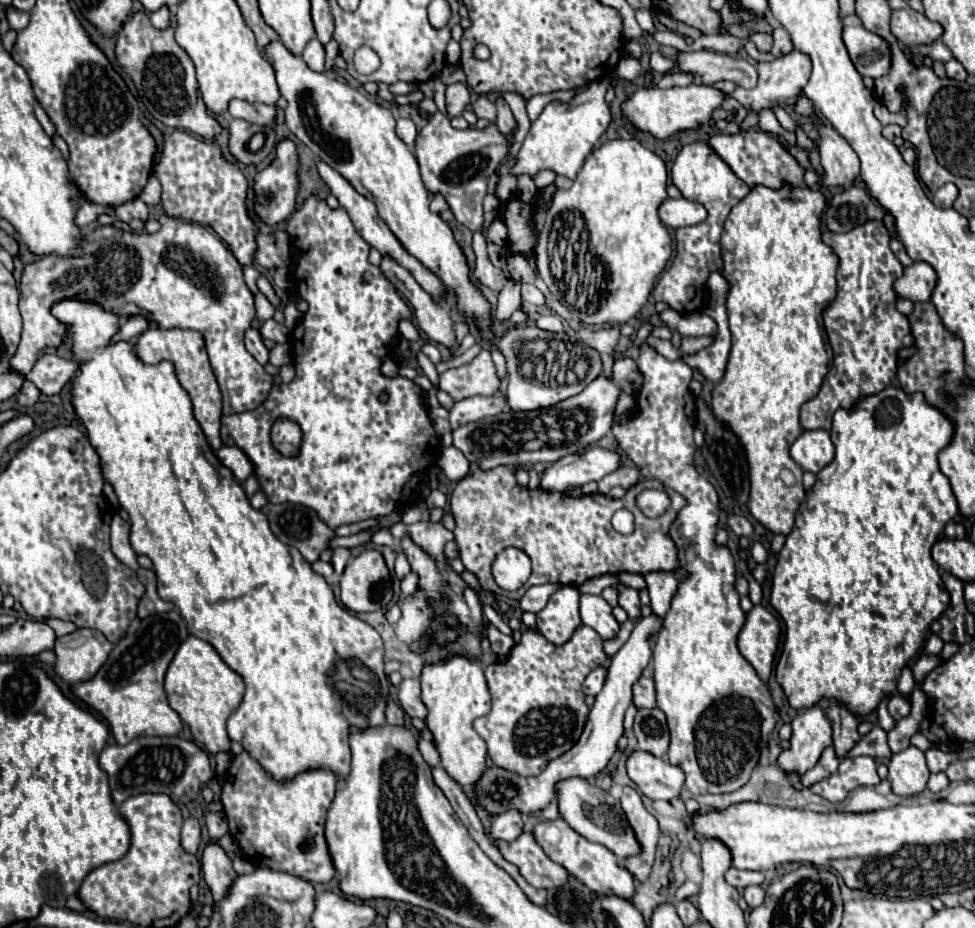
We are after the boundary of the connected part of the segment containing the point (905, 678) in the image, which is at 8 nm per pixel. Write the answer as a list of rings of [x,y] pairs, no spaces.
[[[906,666],[906,668],[902,670],[900,678],[898,678],[898,692],[900,692],[904,698],[908,698],[908,700],[910,700],[910,696],[912,696],[912,688],[914,688],[912,672],[910,672],[910,668]]]

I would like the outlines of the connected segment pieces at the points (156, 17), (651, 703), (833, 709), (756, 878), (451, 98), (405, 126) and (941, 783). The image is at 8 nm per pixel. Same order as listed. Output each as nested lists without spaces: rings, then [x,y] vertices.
[[[162,6],[160,10],[152,12],[152,14],[150,14],[150,22],[152,22],[154,28],[166,30],[166,28],[170,26],[170,8],[168,8],[168,6]]]
[[[652,666],[646,668],[640,680],[634,684],[634,706],[636,708],[654,708],[656,706],[656,690],[652,680]]]
[[[822,698],[818,702],[828,718],[832,720],[832,730],[834,730],[834,748],[838,750],[838,756],[842,758],[858,740],[858,718],[856,714],[852,714],[844,704],[840,704],[834,698]]]
[[[730,868],[726,872],[726,882],[730,882],[734,888],[742,890],[746,886],[752,884],[762,884],[764,882],[764,874],[762,872],[752,872],[752,870],[738,870],[738,868]]]
[[[448,84],[446,86],[446,112],[448,118],[460,116],[462,110],[468,106],[470,102],[470,92],[466,88],[466,84]]]
[[[398,118],[396,122],[396,134],[401,140],[404,140],[404,144],[408,148],[412,148],[418,130],[416,130],[416,126],[414,126],[414,122],[410,118]]]
[[[938,772],[938,774],[932,774],[930,780],[928,780],[928,790],[932,792],[940,792],[948,786],[948,776],[944,772]]]

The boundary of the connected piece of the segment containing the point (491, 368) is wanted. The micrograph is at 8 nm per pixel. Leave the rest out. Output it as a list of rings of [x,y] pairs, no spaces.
[[[482,350],[470,364],[440,374],[440,388],[454,400],[470,396],[492,396],[500,390],[500,376],[488,350]]]

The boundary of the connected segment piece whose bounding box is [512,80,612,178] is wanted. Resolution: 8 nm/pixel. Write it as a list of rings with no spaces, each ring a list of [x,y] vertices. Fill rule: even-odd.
[[[598,80],[588,84],[584,90],[580,90],[570,102],[550,102],[542,114],[532,122],[520,154],[516,156],[516,164],[512,172],[516,176],[530,174],[534,176],[538,170],[554,170],[556,174],[576,178],[578,170],[582,168],[586,156],[592,152],[594,144],[600,140],[600,136],[606,132],[612,112],[610,104],[606,102],[606,92],[610,88],[610,80]]]

